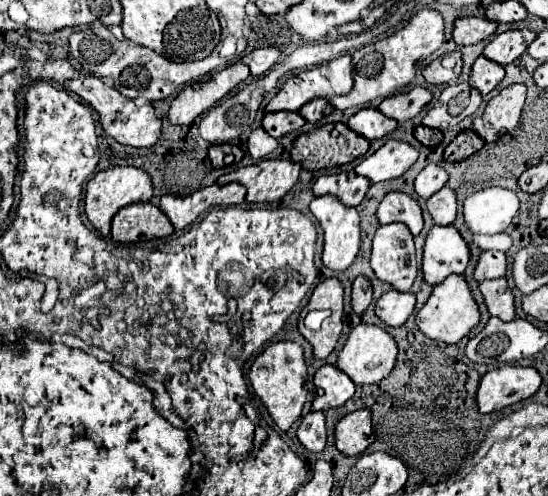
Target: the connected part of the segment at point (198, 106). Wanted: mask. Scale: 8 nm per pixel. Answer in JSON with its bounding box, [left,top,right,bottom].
[169,62,249,126]

